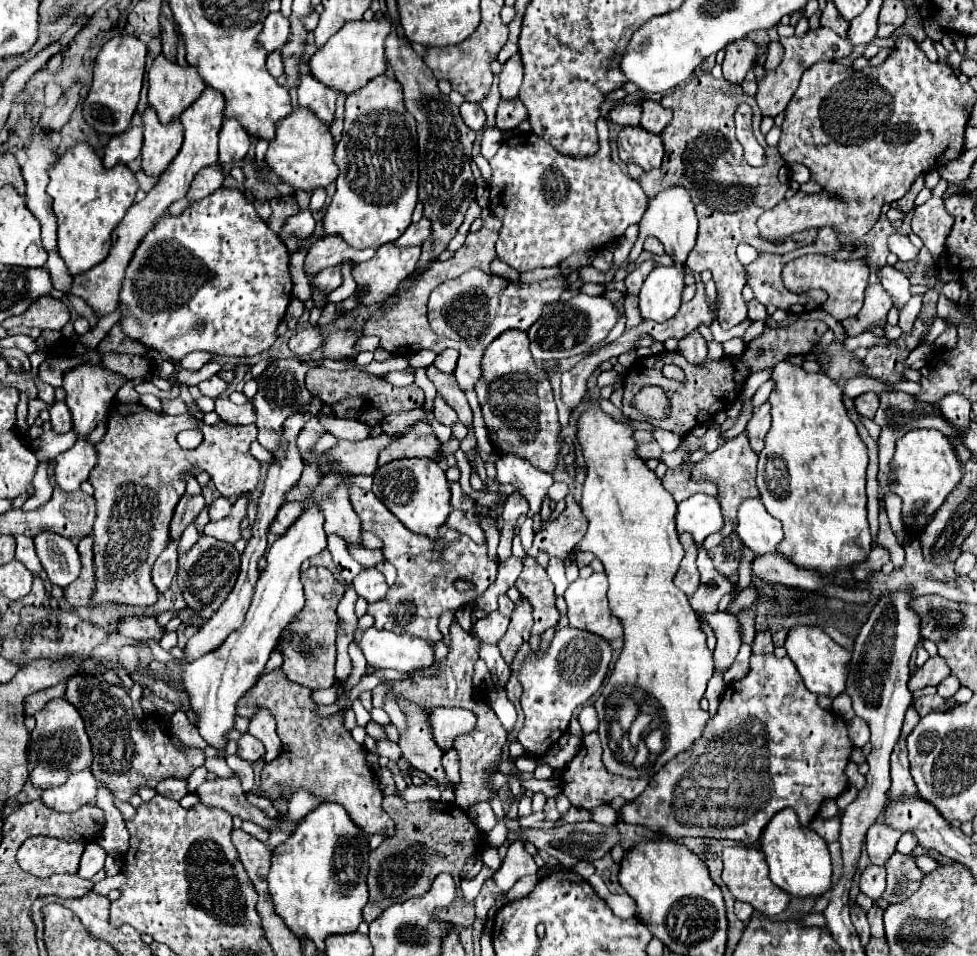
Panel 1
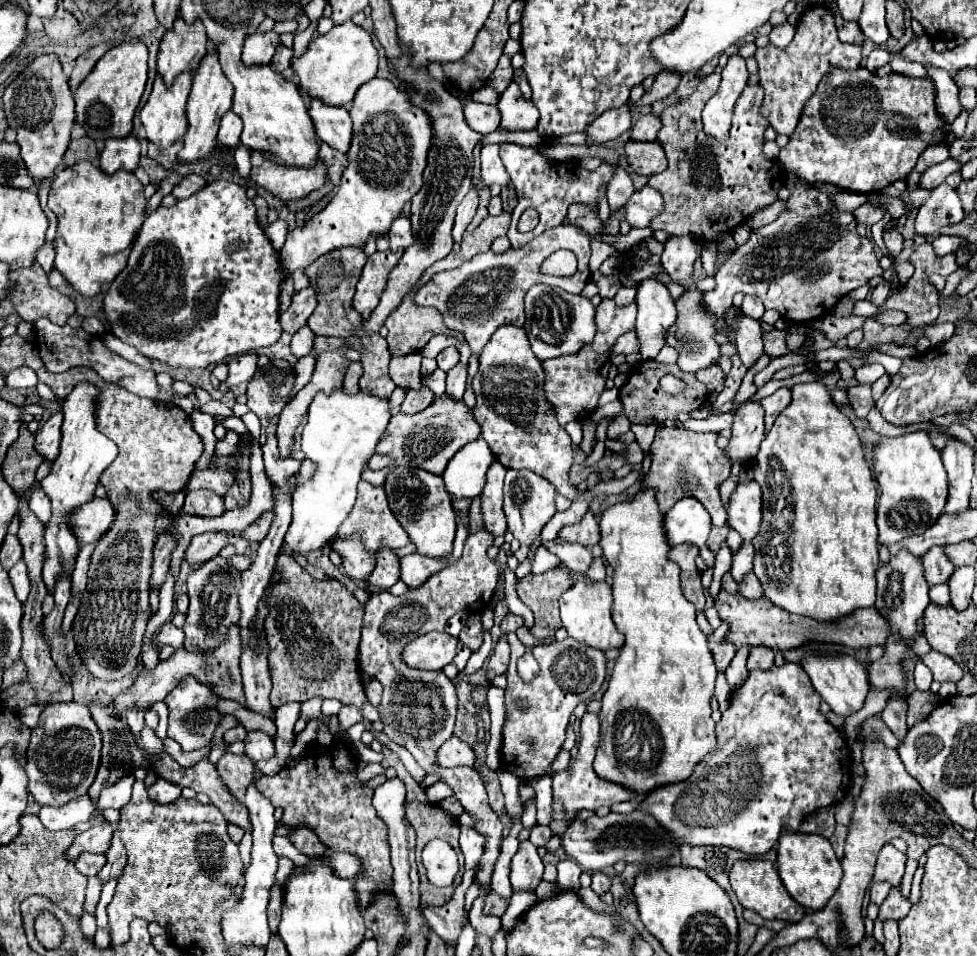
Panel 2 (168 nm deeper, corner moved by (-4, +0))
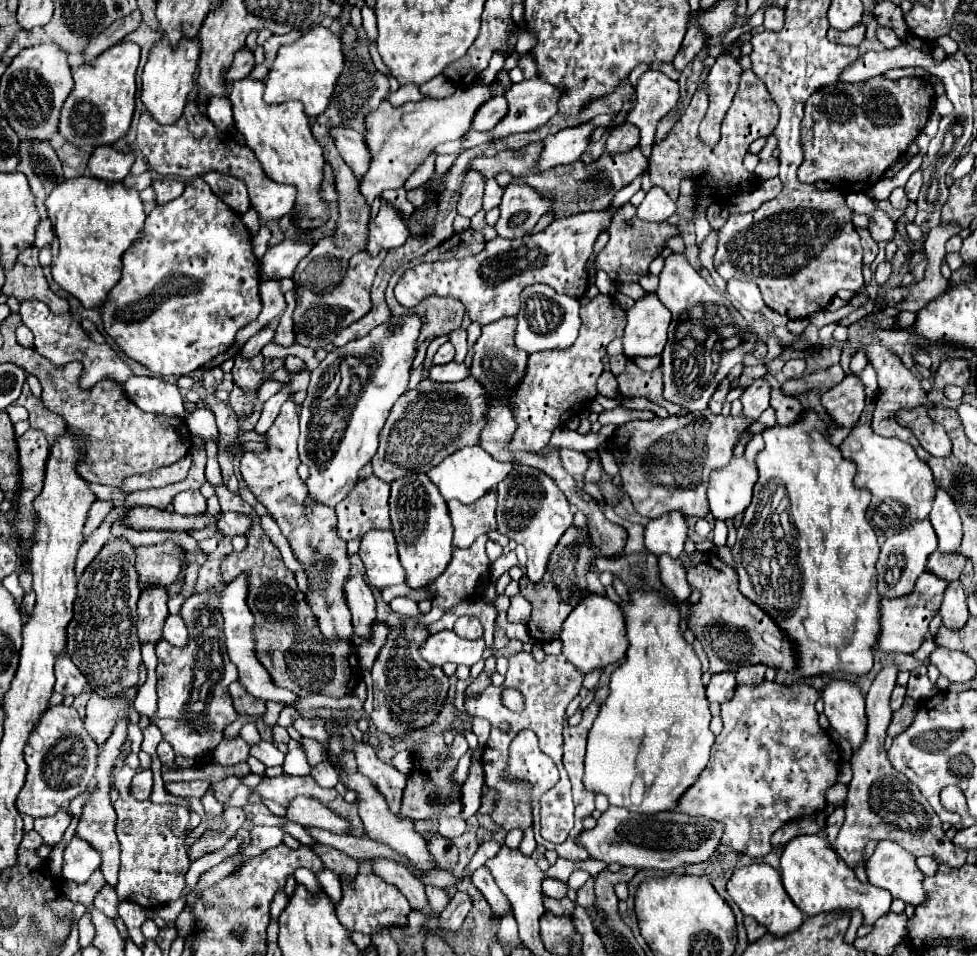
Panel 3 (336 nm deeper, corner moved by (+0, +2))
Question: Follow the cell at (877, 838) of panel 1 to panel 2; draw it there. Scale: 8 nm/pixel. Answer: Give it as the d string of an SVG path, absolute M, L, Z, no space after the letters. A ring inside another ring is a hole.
M885 844L883 850L879 852L873 882L889 882L893 888L899 888L905 876L905 864L907 864L907 856L899 852L895 846Z

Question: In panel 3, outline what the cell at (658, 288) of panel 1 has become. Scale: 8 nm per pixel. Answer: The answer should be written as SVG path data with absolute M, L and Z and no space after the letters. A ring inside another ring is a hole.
M645 294L627 310L623 348L627 358L657 356L667 342L671 312L655 294Z

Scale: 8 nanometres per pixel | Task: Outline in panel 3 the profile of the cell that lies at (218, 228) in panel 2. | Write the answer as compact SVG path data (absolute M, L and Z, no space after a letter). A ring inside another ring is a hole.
M193 178L185 192L167 202L167 204L159 204L153 208L153 212L147 216L145 226L143 226L143 236L123 254L123 274L119 284L109 292L107 300L101 306L101 320L105 326L105 332L117 342L117 346L135 362L147 366L155 376L183 376L183 374L191 374L197 368L209 364L213 358L217 358L219 354L225 354L233 344L235 344L235 336L241 328L245 328L249 322L253 322L261 308L263 308L263 300L259 296L259 286L261 286L261 274L259 274L259 260L253 254L253 244L251 244L251 232L245 228L245 224L241 222L241 216L229 208L219 196L213 194L211 186L203 180L203 178Z

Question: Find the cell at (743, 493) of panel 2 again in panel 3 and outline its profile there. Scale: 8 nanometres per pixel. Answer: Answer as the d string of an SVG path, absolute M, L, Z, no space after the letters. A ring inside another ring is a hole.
M743 456L731 458L731 462L725 468L719 468L711 474L711 484L707 490L711 514L717 520L733 520L737 514L743 514L751 504L755 482L757 482L757 466L753 462L747 462Z

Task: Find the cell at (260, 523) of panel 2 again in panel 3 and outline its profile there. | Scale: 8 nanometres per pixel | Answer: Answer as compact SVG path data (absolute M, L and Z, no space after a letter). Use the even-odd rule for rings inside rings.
M223 512L219 522L217 522L217 530L229 538L233 536L245 536L247 528L251 526L253 518L251 516L243 516L237 512Z

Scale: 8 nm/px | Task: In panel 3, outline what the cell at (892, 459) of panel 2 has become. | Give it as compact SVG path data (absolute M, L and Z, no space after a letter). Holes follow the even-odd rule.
M857 426L843 440L841 454L857 464L855 486L869 488L873 498L867 510L867 520L877 536L893 536L899 528L915 520L925 520L931 512L931 500L935 498L937 484L931 476L931 468L919 460L915 448L899 438L883 438L871 430L871 426Z

